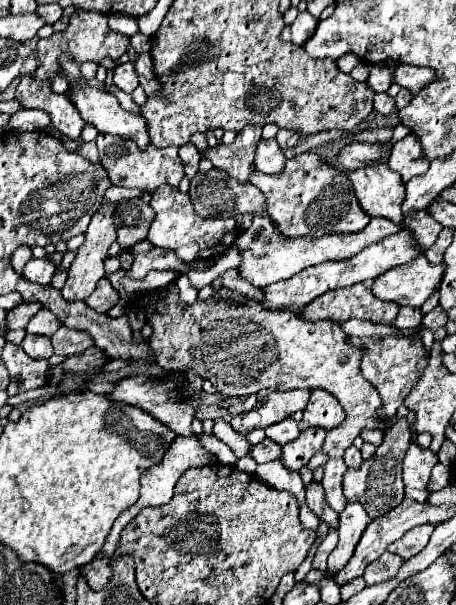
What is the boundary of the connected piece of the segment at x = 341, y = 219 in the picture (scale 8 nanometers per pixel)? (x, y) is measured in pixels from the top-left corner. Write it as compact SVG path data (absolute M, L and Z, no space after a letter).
M302 153L288 159L284 171L278 175L264 175L254 169L248 181L264 193L268 215L272 215L272 223L278 225L284 237L328 235L328 231L356 233L370 223L370 217L360 211L348 175L328 163L320 163L320 155L316 153Z

